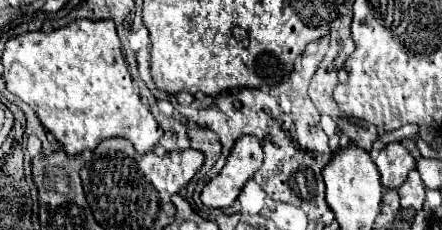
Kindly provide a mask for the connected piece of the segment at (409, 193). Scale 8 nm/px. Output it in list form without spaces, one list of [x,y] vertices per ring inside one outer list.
[[[412,169],[407,176],[406,182],[398,188],[398,194],[400,194],[400,206],[402,206],[402,208],[422,210],[422,204],[424,204],[424,192],[426,192],[426,186],[424,186],[420,174],[416,169]]]

